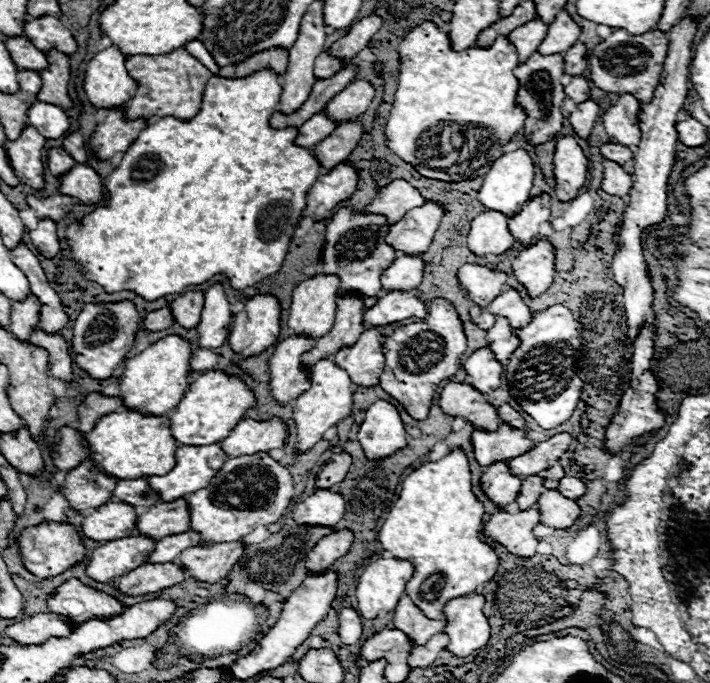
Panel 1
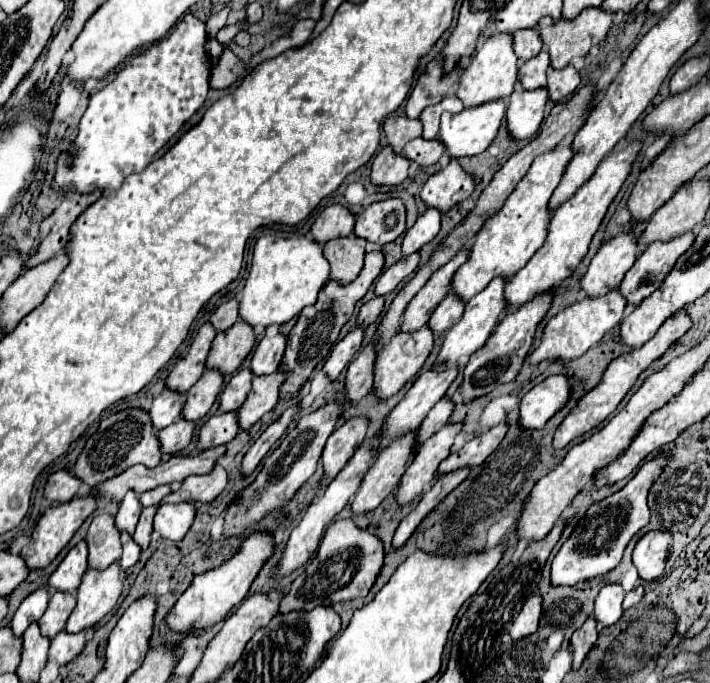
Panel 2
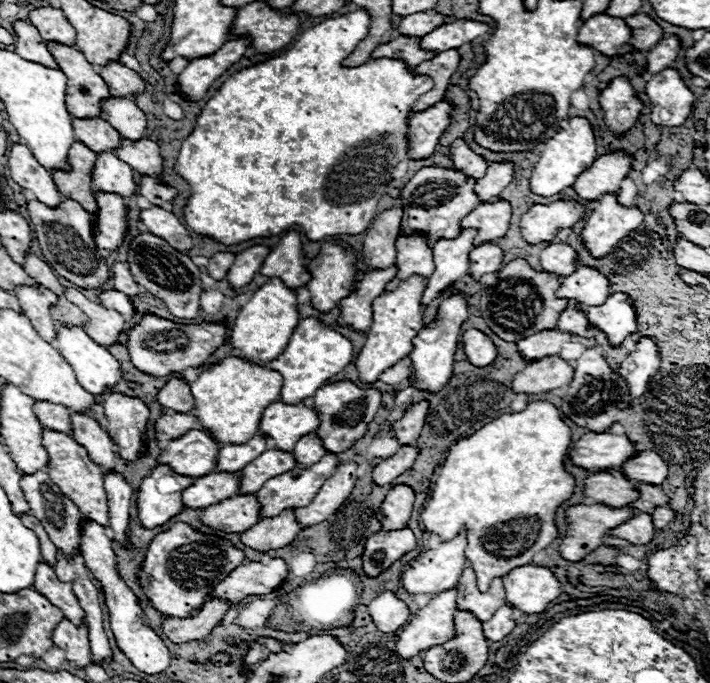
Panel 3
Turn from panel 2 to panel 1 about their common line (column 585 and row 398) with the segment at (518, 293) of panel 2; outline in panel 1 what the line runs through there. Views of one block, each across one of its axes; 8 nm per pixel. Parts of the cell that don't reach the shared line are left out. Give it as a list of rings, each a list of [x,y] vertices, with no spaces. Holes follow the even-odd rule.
[[[212,370],[196,376],[182,402],[170,412],[172,434],[180,444],[206,446],[224,440],[230,430],[246,416],[246,410],[256,406],[252,390],[238,376],[230,376],[222,370]]]

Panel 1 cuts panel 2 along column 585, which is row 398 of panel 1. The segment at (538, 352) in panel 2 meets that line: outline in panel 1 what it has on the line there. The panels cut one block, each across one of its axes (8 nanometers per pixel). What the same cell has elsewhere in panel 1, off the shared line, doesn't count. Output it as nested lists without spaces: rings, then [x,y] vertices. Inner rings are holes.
[[[326,358],[320,360],[310,368],[310,390],[306,390],[296,402],[294,402],[294,424],[298,430],[298,450],[308,450],[318,440],[322,440],[324,432],[338,424],[342,418],[350,416],[352,412],[352,382],[346,370],[338,368],[334,360]]]

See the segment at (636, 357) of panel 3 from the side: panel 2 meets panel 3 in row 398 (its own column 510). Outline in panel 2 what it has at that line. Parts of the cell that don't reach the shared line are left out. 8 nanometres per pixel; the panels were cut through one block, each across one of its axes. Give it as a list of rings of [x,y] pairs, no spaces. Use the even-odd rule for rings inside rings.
[[[530,594],[510,628],[512,640],[520,640],[524,636],[534,634],[538,630],[540,614],[542,614],[542,598],[540,598],[540,594]]]

